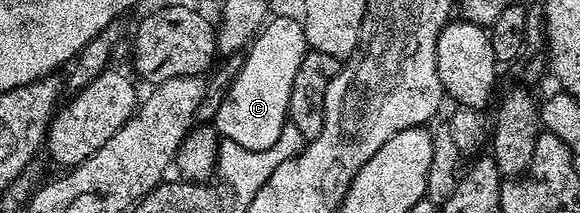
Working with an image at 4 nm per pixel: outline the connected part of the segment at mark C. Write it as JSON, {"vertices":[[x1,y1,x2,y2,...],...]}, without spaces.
{"vertices":[[297,16,273,17,250,41,240,75,224,95,224,103,220,103,212,122,223,138,236,139,246,149,267,149,280,139,280,131,288,124,292,83,308,52,306,32]]}

